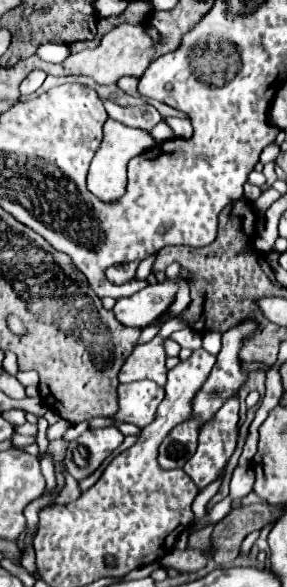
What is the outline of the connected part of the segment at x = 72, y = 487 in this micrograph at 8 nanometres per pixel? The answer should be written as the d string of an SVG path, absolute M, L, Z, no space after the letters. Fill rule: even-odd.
M65 472L65 480L67 480L67 484L65 484L63 492L59 494L59 498L55 500L55 504L71 502L71 500L75 500L75 498L81 494L81 490L79 490L79 486L77 486L77 480L75 480L75 478L69 478L69 474L67 474L67 472Z

